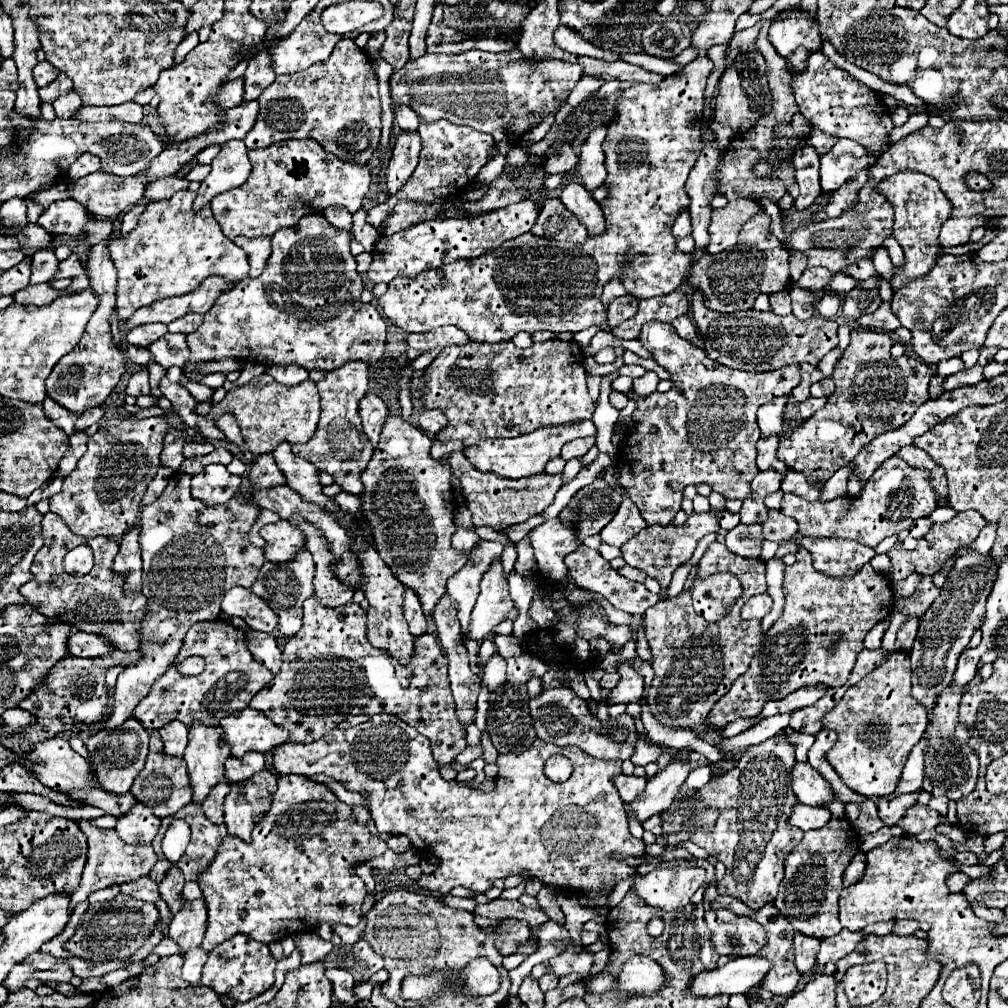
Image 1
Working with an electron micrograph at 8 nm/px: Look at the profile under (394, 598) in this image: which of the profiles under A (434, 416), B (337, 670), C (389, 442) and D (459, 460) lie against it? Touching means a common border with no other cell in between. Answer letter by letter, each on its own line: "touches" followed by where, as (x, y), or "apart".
A: apart
B: touches (386, 649)
C: touches (387, 565)
D: apart

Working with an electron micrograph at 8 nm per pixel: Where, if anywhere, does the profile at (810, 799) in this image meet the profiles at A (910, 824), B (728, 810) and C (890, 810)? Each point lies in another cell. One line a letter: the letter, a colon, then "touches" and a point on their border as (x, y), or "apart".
A: apart
B: touches (791, 783)
C: apart

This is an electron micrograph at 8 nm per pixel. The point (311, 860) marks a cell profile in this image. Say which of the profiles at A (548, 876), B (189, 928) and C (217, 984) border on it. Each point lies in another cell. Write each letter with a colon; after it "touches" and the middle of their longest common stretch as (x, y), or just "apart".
A: touches (295, 774)
B: touches (206, 921)
C: touches (237, 933)

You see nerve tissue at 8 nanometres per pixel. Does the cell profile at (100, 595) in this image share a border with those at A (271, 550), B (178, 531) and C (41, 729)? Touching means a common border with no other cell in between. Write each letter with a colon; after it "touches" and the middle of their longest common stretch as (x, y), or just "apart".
A: apart
B: touches (143, 619)
C: touches (127, 651)

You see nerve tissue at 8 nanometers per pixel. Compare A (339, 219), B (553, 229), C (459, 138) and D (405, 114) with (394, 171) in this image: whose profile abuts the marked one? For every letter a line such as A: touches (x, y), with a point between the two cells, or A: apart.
A: apart
B: apart
C: touches (416, 164)
D: touches (408, 130)

